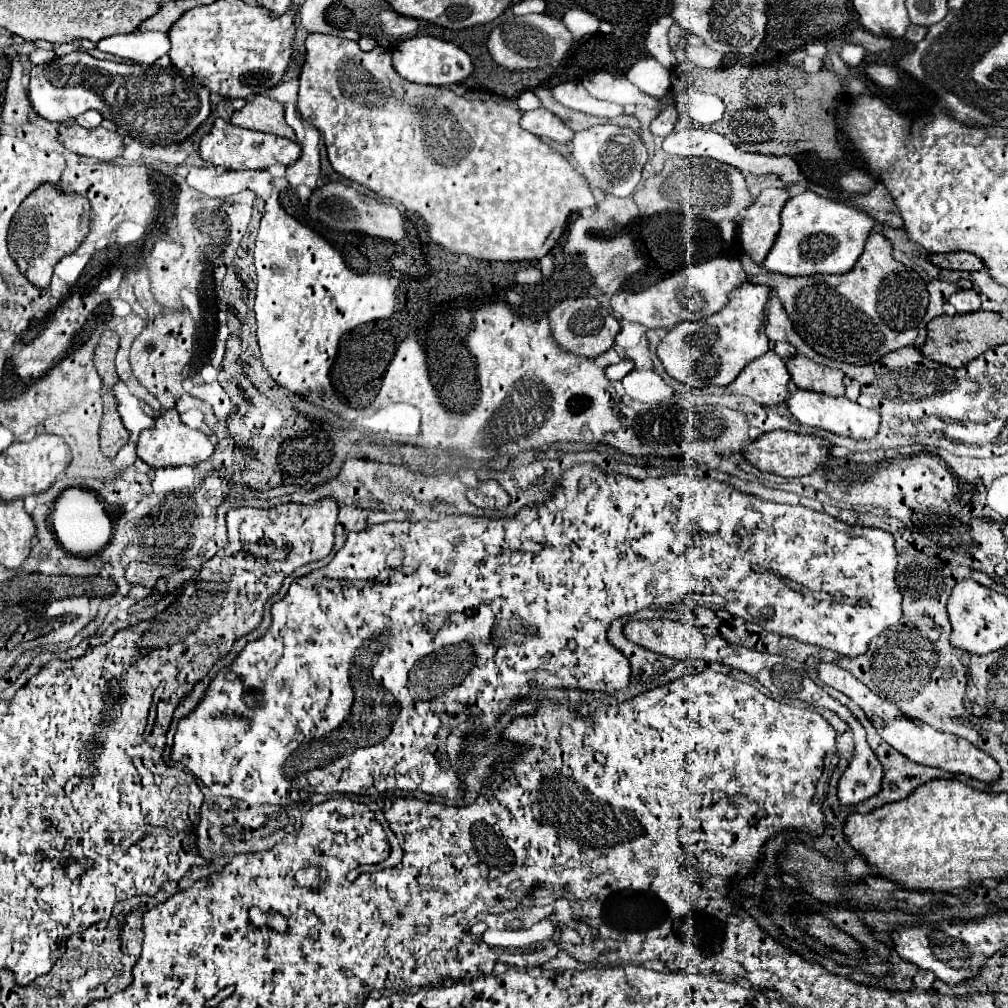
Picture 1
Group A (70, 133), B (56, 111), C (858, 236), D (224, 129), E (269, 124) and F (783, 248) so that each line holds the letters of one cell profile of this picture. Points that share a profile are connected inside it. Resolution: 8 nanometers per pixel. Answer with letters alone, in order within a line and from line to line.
A
B
C F
D
E

